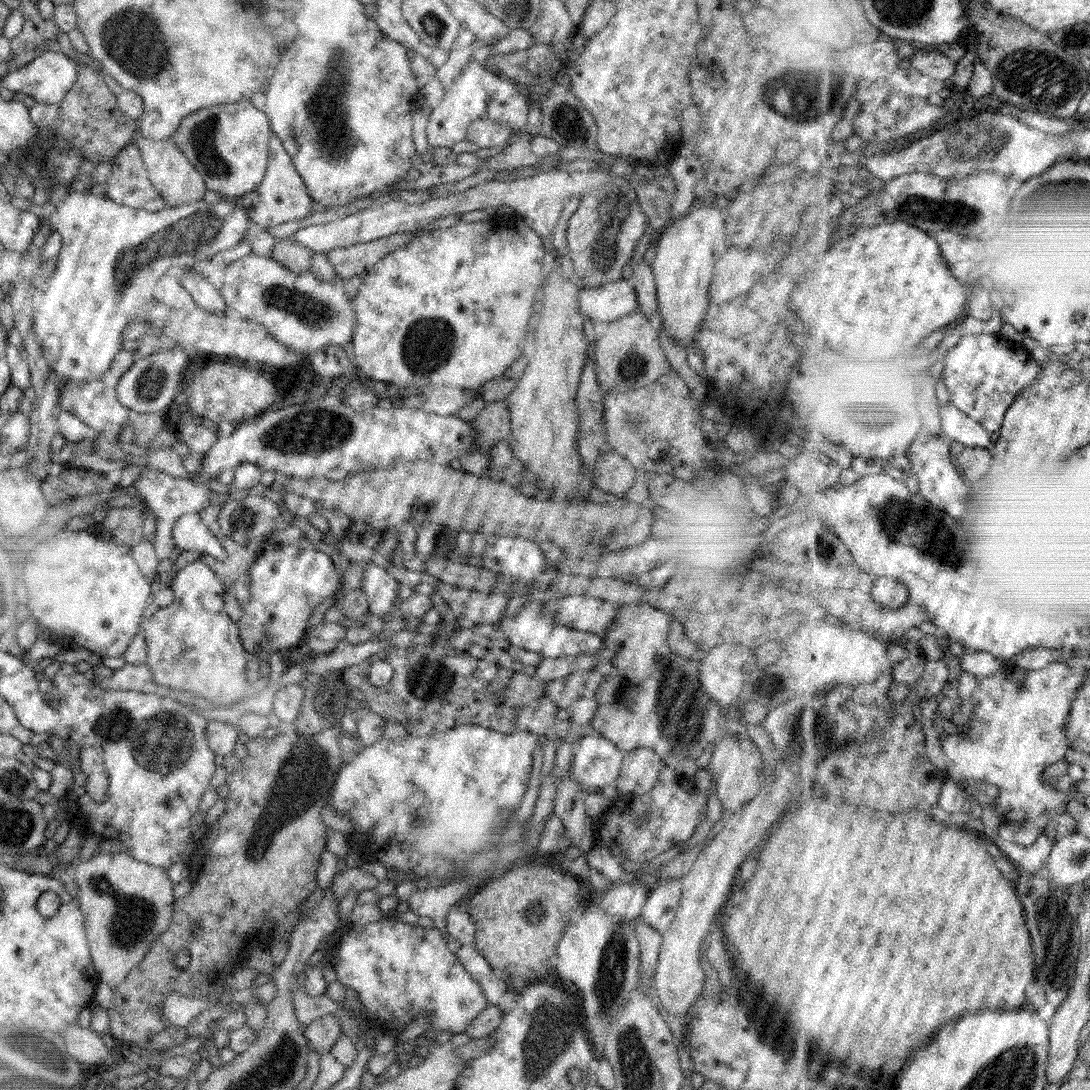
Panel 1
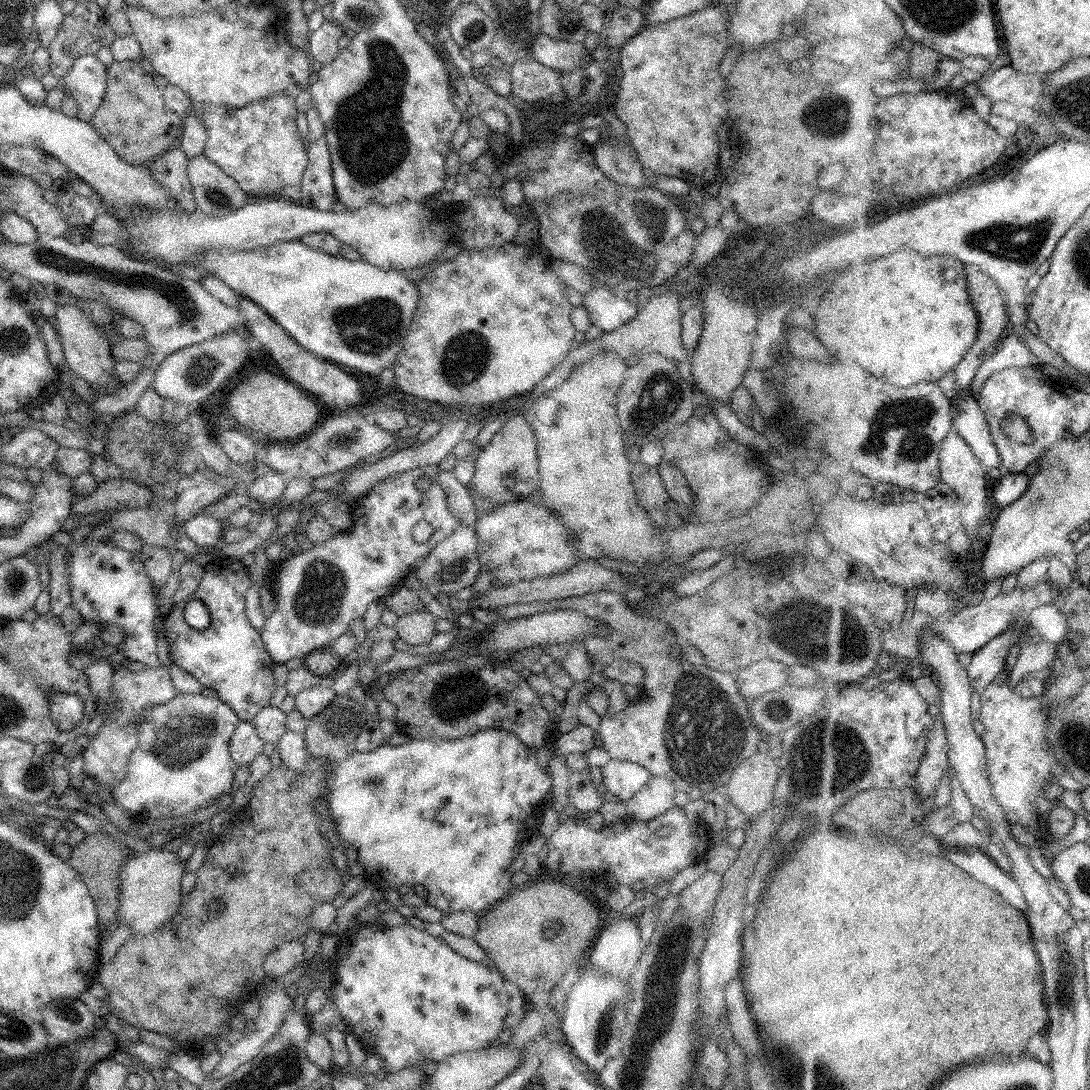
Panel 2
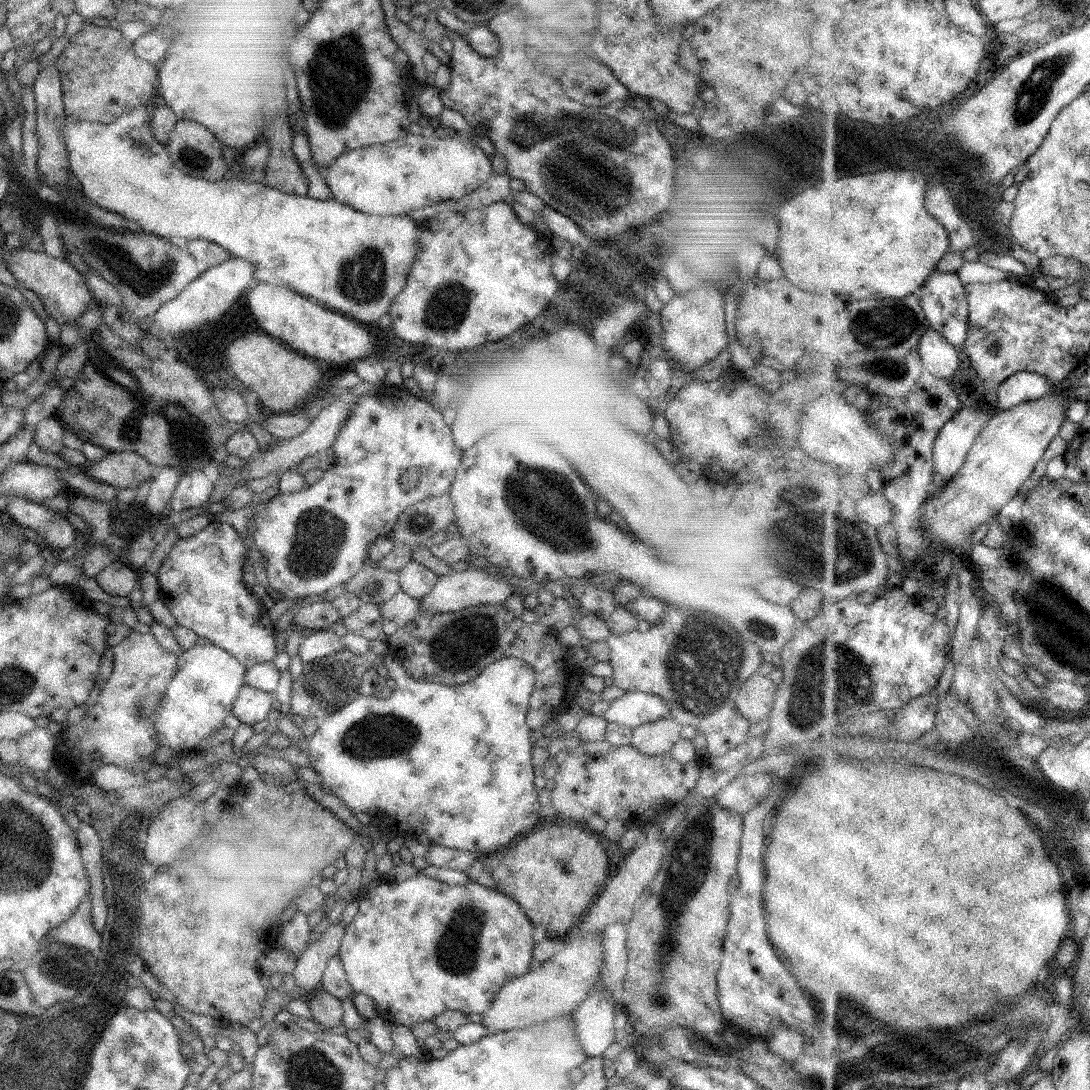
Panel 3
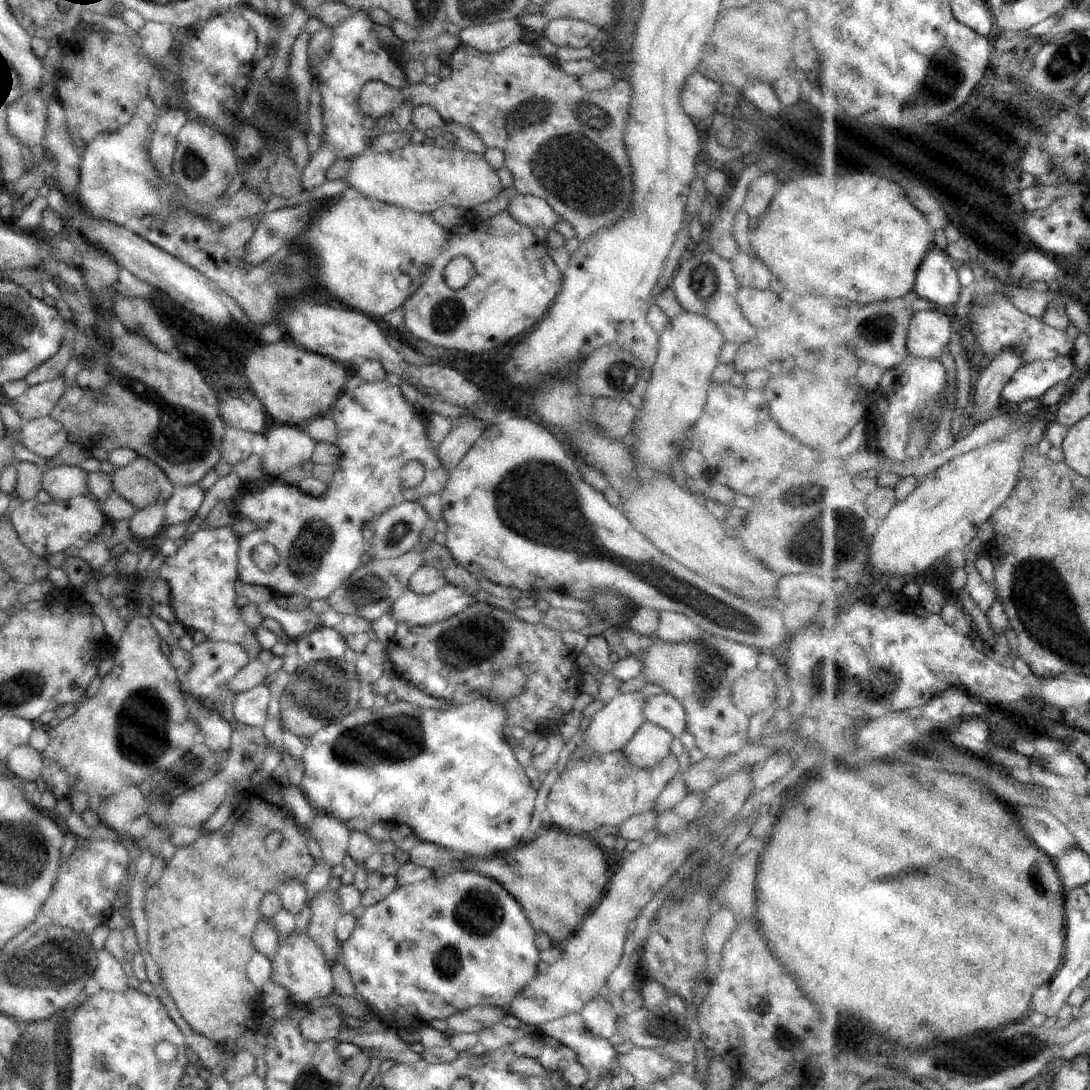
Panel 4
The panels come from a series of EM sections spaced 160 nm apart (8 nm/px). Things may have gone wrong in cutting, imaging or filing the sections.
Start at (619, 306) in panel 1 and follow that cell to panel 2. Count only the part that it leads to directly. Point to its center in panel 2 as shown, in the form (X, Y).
(608, 311)

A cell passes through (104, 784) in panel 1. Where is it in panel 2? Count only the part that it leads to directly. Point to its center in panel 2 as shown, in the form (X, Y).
(106, 755)

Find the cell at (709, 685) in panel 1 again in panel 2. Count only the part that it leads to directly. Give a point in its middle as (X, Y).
(765, 675)

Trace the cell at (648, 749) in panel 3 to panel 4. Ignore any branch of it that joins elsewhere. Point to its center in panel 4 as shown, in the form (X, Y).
(650, 744)

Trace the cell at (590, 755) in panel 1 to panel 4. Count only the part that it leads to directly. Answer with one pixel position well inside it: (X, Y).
(661, 709)

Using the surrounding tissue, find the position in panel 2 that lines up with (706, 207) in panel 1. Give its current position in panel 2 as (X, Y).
(743, 226)

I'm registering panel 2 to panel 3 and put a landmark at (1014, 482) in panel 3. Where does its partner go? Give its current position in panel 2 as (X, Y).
(1024, 575)

